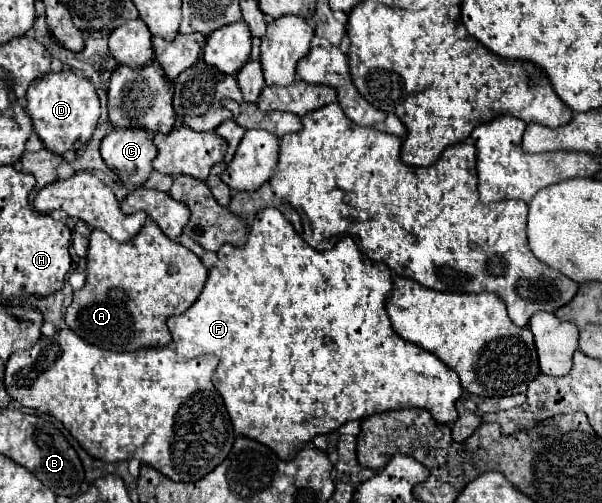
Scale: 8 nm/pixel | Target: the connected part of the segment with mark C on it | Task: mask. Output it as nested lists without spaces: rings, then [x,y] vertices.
[[[114,129],[102,139],[100,147],[104,163],[120,175],[130,191],[148,181],[156,153],[156,145],[144,129]]]

